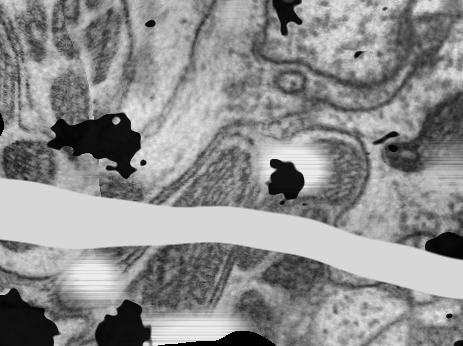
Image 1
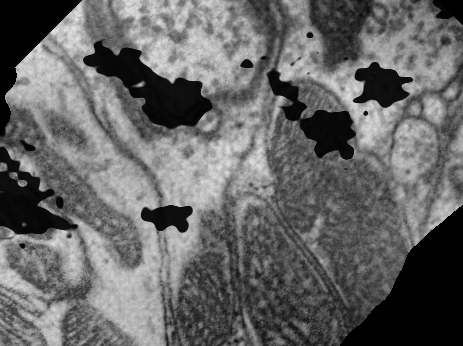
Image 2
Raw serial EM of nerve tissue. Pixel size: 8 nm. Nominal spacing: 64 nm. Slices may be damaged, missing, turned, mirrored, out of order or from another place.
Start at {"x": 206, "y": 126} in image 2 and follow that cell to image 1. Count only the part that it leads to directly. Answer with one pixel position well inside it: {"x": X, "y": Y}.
{"x": 291, "y": 81}

